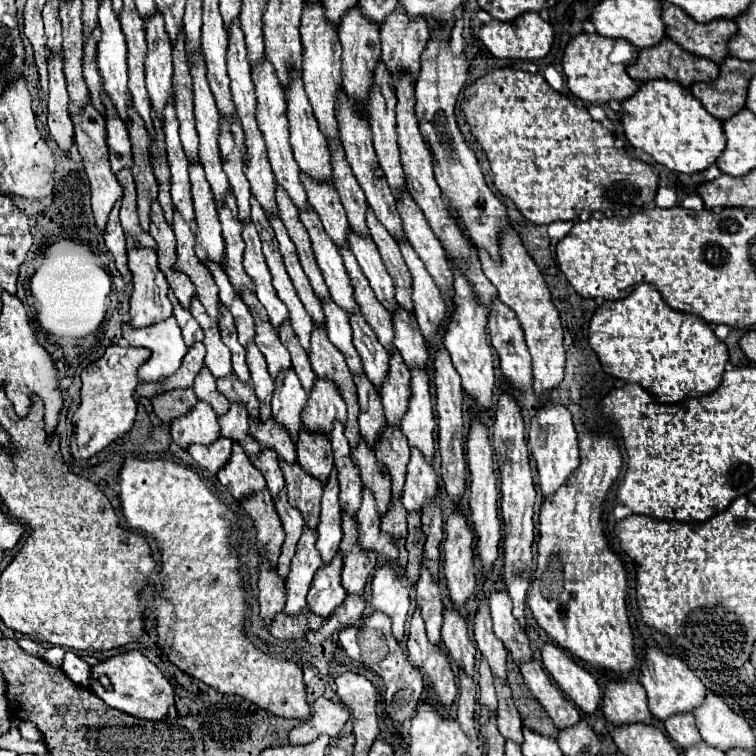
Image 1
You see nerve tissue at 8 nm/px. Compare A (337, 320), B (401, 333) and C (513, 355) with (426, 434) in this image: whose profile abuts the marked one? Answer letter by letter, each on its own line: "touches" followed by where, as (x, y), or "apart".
A: apart
B: touches (418, 369)
C: apart

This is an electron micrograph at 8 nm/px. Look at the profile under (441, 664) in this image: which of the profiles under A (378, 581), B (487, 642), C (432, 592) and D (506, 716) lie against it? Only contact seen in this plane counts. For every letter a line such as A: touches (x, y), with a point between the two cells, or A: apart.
A: touches (406, 631)
B: apart
C: touches (425, 630)
D: apart

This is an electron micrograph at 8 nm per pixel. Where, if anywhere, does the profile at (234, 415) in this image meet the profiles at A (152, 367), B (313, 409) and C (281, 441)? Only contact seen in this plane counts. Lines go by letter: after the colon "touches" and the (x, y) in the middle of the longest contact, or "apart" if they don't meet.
A: apart
B: apart
C: touches (253, 437)

